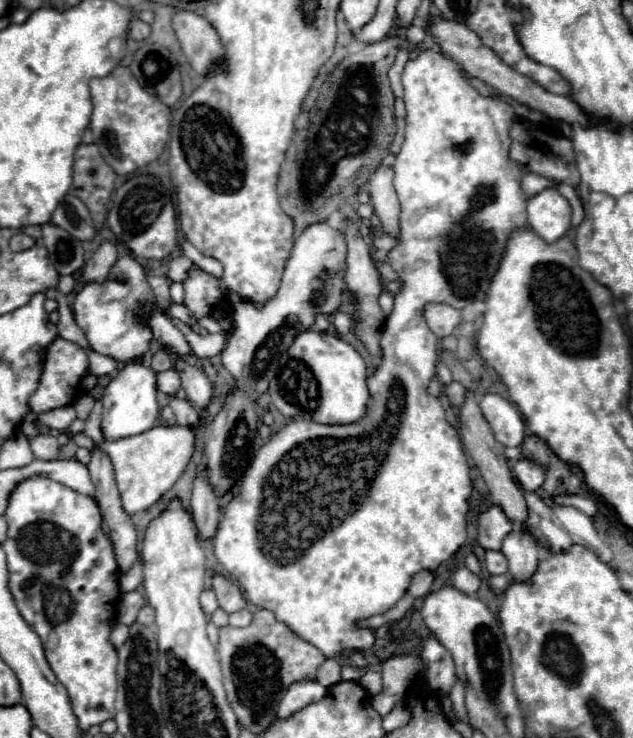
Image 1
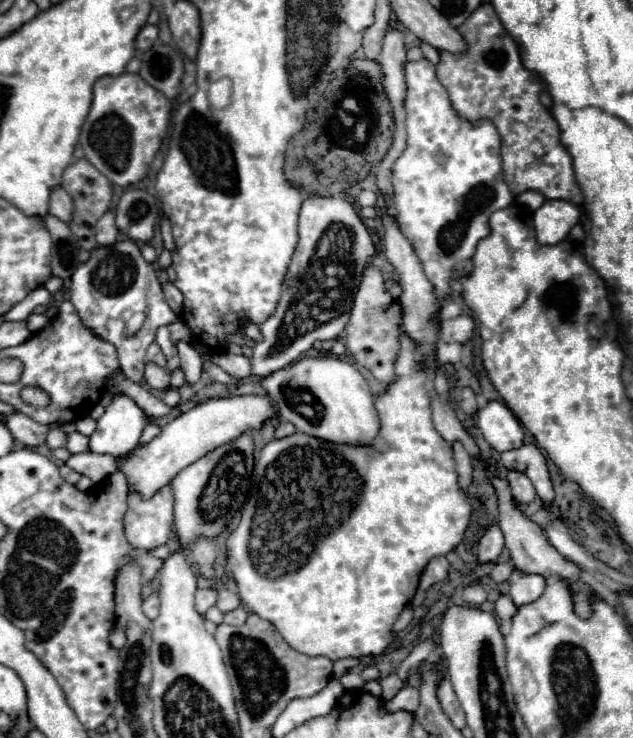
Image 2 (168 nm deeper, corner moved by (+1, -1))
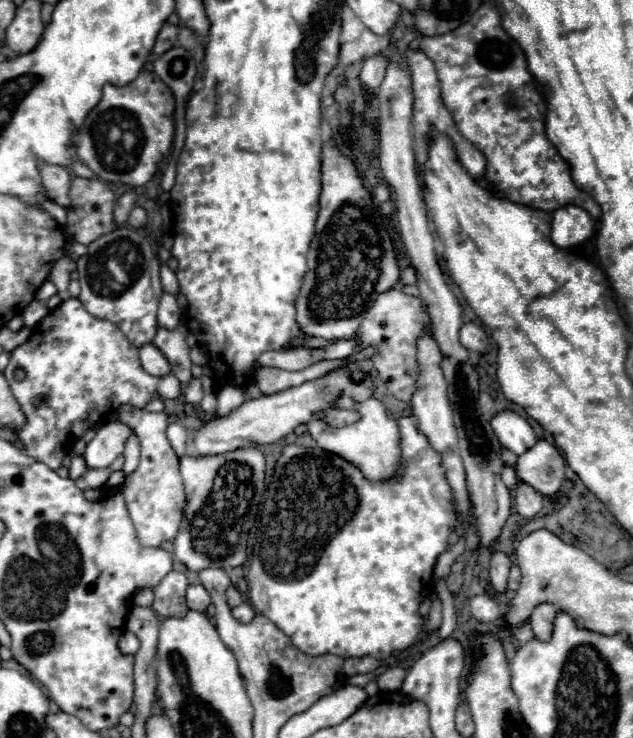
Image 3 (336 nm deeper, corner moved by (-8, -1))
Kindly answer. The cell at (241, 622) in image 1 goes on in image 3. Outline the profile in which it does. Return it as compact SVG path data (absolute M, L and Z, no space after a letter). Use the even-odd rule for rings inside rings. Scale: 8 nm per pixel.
M243 602L243 604L235 606L235 608L231 610L231 614L233 614L233 618L237 618L239 622L251 622L253 616L255 616L255 610L253 610L247 602Z

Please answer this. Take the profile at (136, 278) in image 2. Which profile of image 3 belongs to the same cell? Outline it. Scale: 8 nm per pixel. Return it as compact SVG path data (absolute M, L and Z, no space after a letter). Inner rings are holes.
M119 226L119 230L99 236L87 246L87 250L89 252L77 260L81 284L79 300L95 318L117 324L137 348L149 344L157 332L157 298L163 294L159 280L159 258L149 240L129 226Z

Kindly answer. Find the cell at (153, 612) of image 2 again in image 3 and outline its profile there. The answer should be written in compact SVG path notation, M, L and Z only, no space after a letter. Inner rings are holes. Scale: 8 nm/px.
M171 570L155 588L153 588L153 610L161 618L183 618L187 614L185 590L189 582L181 570Z

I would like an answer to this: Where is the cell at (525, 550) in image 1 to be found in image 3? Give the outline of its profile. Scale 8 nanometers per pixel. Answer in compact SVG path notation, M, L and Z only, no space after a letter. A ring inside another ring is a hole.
M541 604L541 606L537 606L537 608L533 610L531 628L533 628L533 634L535 634L541 642L551 640L555 614L557 614L557 608L553 608L551 604Z

